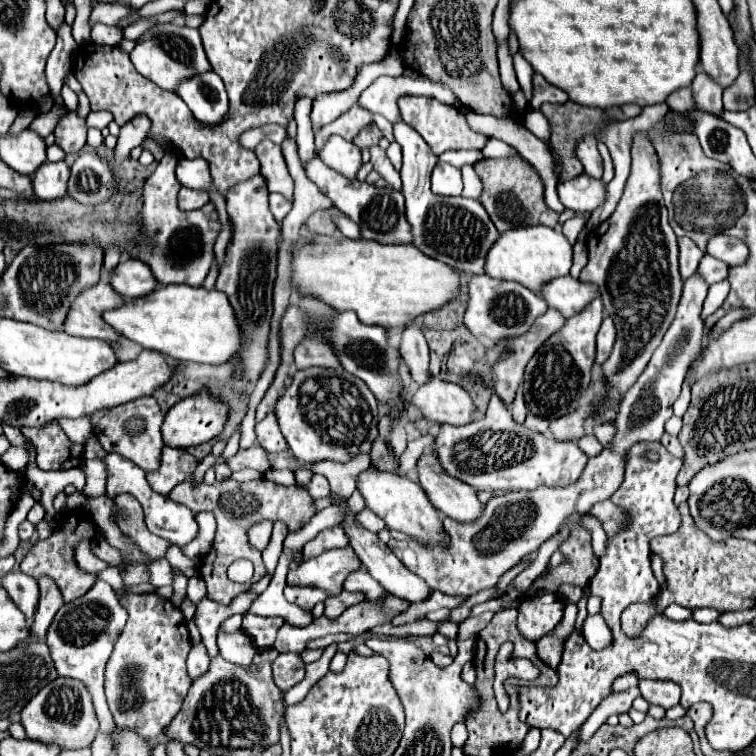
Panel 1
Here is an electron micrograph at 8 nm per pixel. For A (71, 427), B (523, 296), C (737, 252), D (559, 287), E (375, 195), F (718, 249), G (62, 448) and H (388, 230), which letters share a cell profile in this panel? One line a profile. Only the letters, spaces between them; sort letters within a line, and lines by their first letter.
A
B
C F
D
E H
G

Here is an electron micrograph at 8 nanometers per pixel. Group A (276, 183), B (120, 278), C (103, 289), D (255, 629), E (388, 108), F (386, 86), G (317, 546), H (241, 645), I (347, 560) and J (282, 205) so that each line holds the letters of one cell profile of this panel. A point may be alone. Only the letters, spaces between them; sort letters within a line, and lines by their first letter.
A
B
C
D
E F
G
H
I
J

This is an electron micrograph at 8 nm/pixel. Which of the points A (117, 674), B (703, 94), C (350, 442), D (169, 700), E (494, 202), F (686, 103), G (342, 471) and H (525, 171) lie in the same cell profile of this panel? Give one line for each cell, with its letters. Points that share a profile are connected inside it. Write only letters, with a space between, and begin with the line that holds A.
A D
B
C
E H
F
G

